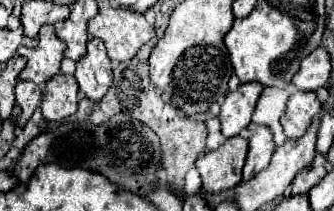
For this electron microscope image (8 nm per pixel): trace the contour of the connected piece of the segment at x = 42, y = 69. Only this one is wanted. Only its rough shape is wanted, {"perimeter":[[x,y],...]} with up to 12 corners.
{"perimeter":[[52,25],[40,29],[36,49],[18,49],[28,59],[20,79],[46,83],[60,71],[66,43]]}

